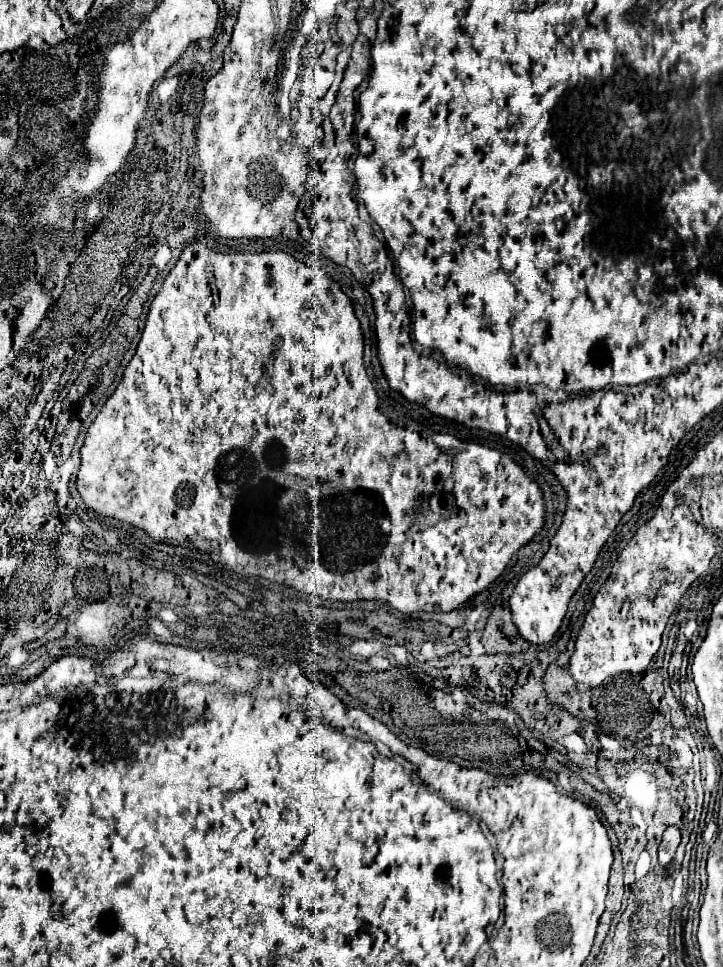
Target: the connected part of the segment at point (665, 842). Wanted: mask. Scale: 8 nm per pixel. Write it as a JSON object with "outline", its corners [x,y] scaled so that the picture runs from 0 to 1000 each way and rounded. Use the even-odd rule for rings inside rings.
{"outline":[[[935,854],[921,856],[918,867],[916,867],[916,873],[913,873],[913,877],[910,877],[910,885],[913,885],[913,893],[916,893],[916,896],[921,896],[921,893],[929,889],[938,873],[941,873],[941,858],[938,858]]]}

